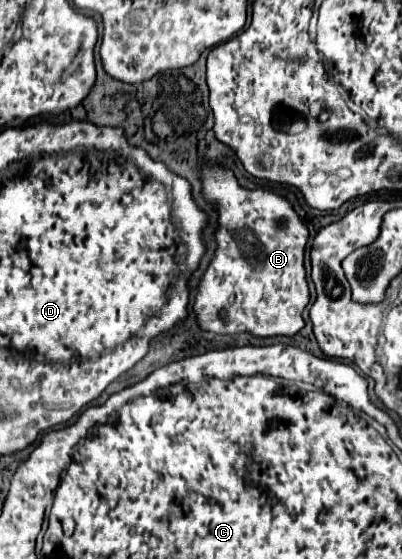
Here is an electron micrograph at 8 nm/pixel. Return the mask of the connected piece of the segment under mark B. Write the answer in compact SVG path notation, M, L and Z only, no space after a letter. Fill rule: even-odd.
M201 162L199 180L205 202L211 202L219 214L215 230L217 248L197 286L193 306L199 328L225 336L241 332L261 338L295 336L303 324L301 312L310 301L303 266L309 238L307 224L285 196L261 188L247 190L221 164Z

